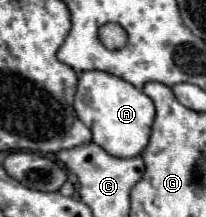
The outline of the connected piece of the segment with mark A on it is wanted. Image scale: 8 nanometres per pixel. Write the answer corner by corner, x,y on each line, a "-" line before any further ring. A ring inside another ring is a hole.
100,70
82,72
78,80
74,110
78,118
92,130
92,142
96,142
112,156
140,156
142,150
148,146
154,122
154,104
142,90
134,88
130,82
118,76

